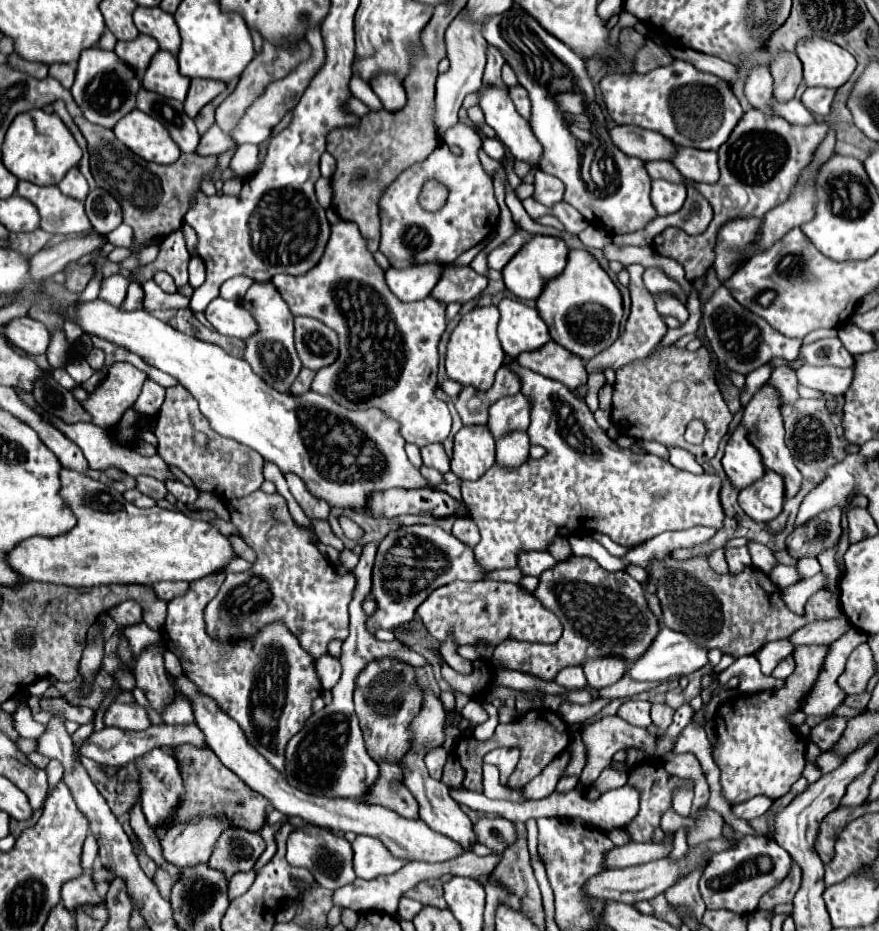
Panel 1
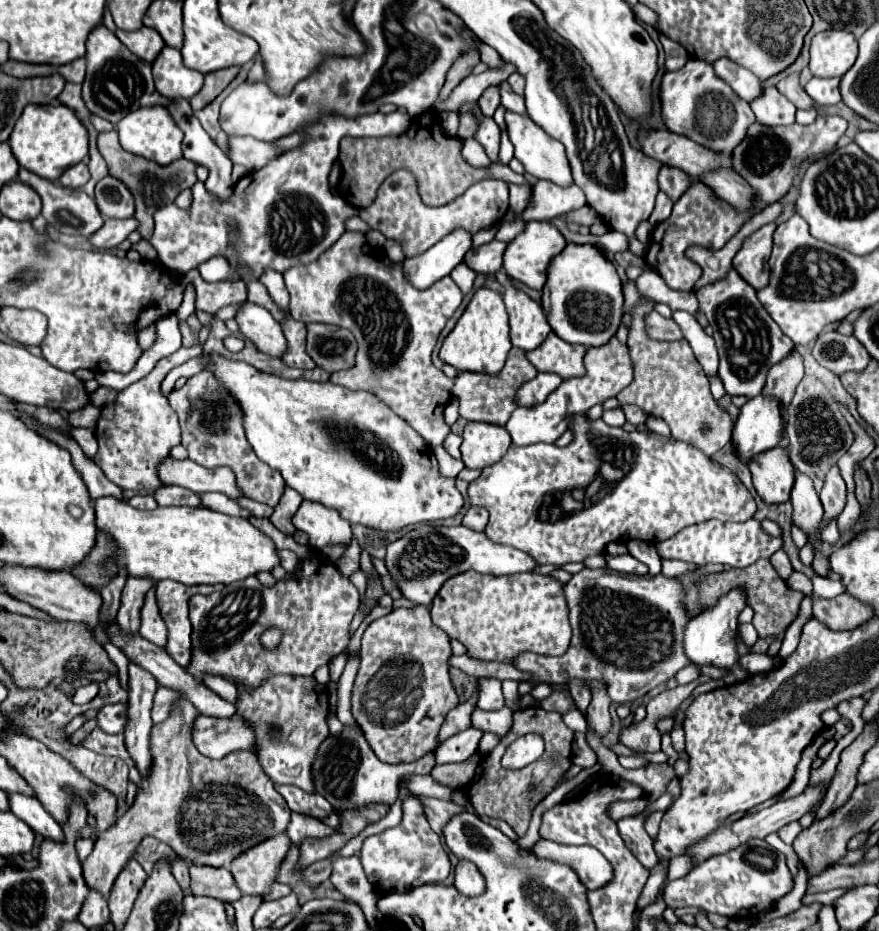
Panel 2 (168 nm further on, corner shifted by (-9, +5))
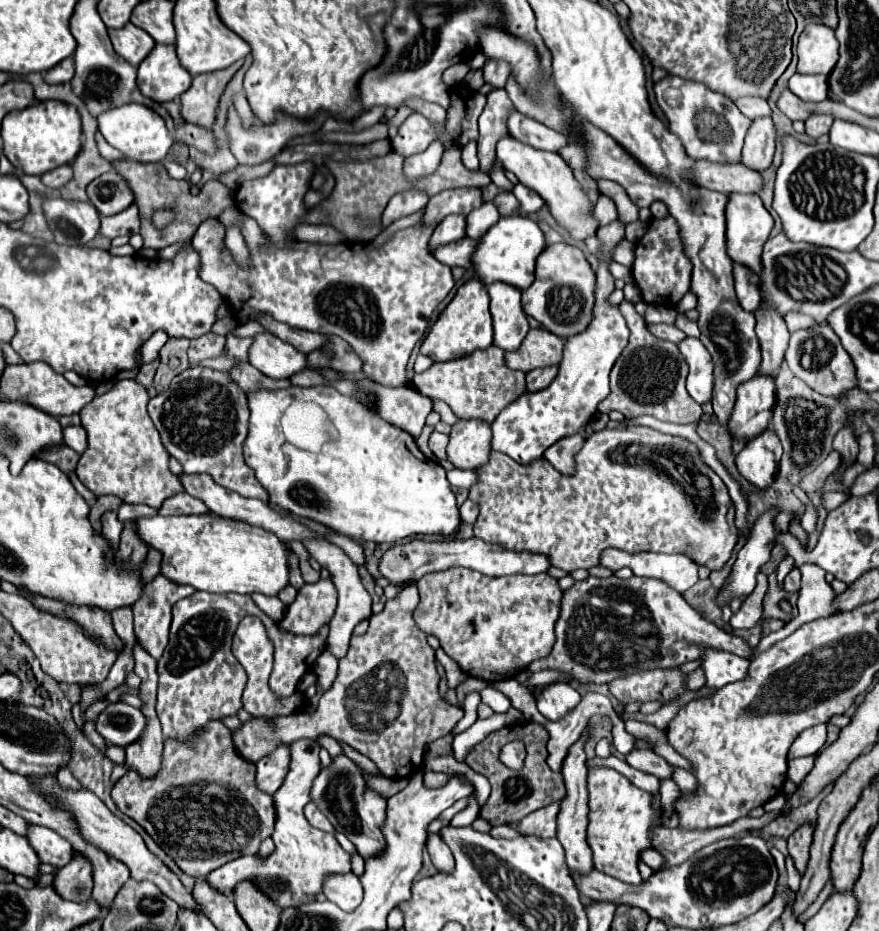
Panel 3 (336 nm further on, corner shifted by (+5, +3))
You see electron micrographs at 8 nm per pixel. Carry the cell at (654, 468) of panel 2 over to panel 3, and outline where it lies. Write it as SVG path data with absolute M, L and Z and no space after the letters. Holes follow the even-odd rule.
M620 425L592 433L576 455L576 475L572 477L560 475L546 459L520 465L504 453L492 451L490 461L478 469L478 483L470 489L470 499L480 505L480 515L474 523L478 539L500 543L512 551L544 553L554 567L568 573L598 565L602 551L608 547L626 553L680 553L696 565L720 571L738 543L728 489L702 461L698 447L684 437L664 435L640 425Z

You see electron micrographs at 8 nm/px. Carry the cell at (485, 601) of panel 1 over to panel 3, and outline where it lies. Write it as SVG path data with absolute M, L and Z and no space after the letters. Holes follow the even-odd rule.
M454 567L438 573L428 573L416 583L420 591L420 603L414 611L414 621L424 633L432 633L440 639L440 647L450 655L466 675L484 681L512 679L532 661L544 659L554 647L554 623L560 615L562 591L558 581L548 573L538 575L508 575L486 577L466 567Z

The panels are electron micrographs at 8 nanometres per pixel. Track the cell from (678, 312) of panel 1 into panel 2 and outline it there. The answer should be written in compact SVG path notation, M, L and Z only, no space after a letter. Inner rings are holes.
M674 311L674 321L680 325L684 339L688 339L690 347L696 353L696 359L704 367L706 375L716 375L718 371L718 351L714 345L714 339L704 333L700 323L696 321L694 315L686 311Z

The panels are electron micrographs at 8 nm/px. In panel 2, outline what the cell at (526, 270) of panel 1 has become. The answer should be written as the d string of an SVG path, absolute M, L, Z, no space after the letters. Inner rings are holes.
M528 221L524 233L520 233L514 241L508 243L508 249L504 251L504 271L524 283L530 289L542 291L544 283L546 283L546 269L550 265L550 261L560 255L566 247L566 239L562 237L562 233L548 221Z

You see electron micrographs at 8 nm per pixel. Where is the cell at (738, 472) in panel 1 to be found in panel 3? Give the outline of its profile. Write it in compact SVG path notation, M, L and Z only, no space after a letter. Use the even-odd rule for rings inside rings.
M756 375L742 383L738 387L734 413L730 417L732 435L750 441L762 433L770 425L774 405L774 377Z

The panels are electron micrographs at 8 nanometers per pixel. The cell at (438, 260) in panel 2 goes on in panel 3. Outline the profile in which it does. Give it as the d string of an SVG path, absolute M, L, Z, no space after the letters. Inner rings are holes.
M446 217L446 221L440 221L434 229L428 249L434 251L438 245L458 241L462 237L466 237L466 217Z

